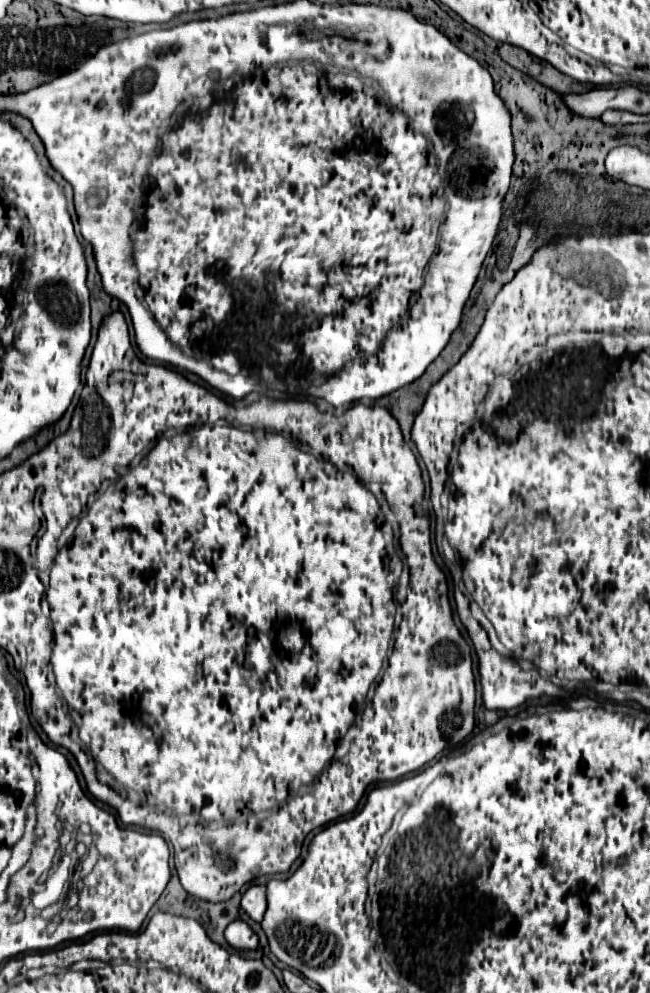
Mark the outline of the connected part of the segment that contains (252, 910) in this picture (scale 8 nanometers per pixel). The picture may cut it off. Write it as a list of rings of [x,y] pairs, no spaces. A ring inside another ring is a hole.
[[[252,884],[252,886],[244,892],[244,896],[242,896],[242,900],[240,900],[240,906],[242,906],[242,910],[244,910],[252,920],[260,922],[262,916],[264,916],[264,908],[266,908],[264,886],[262,886],[262,884]]]

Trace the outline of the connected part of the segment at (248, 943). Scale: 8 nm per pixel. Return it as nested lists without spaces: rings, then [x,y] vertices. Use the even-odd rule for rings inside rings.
[[[236,918],[234,922],[230,922],[224,930],[224,938],[232,948],[240,948],[240,950],[254,950],[258,946],[258,936],[252,932],[252,928]]]

